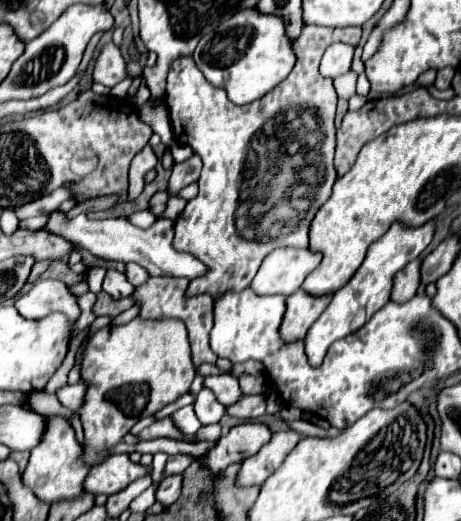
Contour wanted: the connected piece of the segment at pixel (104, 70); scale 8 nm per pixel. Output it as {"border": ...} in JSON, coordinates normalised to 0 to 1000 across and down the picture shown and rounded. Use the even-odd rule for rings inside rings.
{"border":[[[245,83],[228,86],[219,94],[219,106],[210,109],[210,121],[206,121],[206,136],[202,136],[202,152],[219,163],[232,163],[232,167],[245,167],[254,163],[258,155],[275,152],[280,140],[275,140],[275,121],[262,106],[262,94],[249,90]]]}

